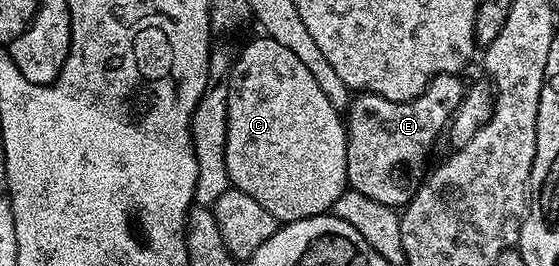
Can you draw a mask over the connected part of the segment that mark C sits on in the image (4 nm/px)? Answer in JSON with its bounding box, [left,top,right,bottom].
[225,35,347,223]

